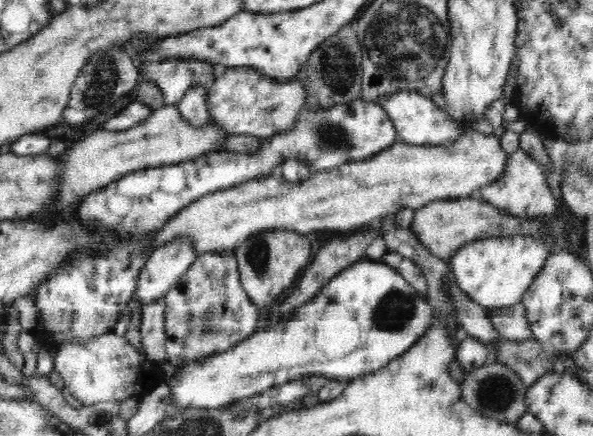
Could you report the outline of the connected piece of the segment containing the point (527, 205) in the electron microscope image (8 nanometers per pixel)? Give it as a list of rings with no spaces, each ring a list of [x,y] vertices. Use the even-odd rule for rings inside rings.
[[[518,147],[513,153],[509,153],[506,171],[494,184],[488,184],[481,190],[481,199],[490,203],[496,210],[505,214],[514,215],[516,219],[544,219],[547,222],[552,215],[558,212],[558,200],[554,192],[549,188],[546,177],[546,169],[542,163],[534,160],[526,151]]]

